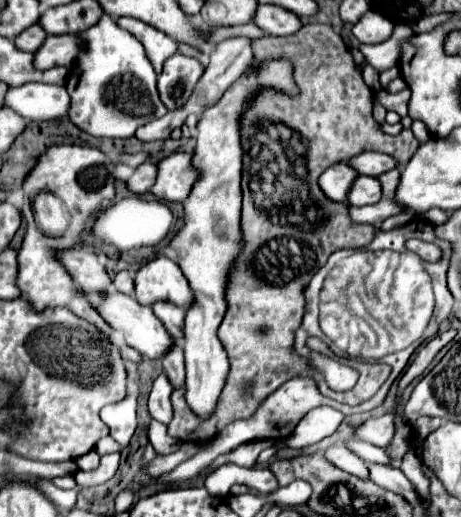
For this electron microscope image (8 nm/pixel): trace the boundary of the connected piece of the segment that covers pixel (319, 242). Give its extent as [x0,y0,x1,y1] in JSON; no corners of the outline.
[168,24,420,446]

